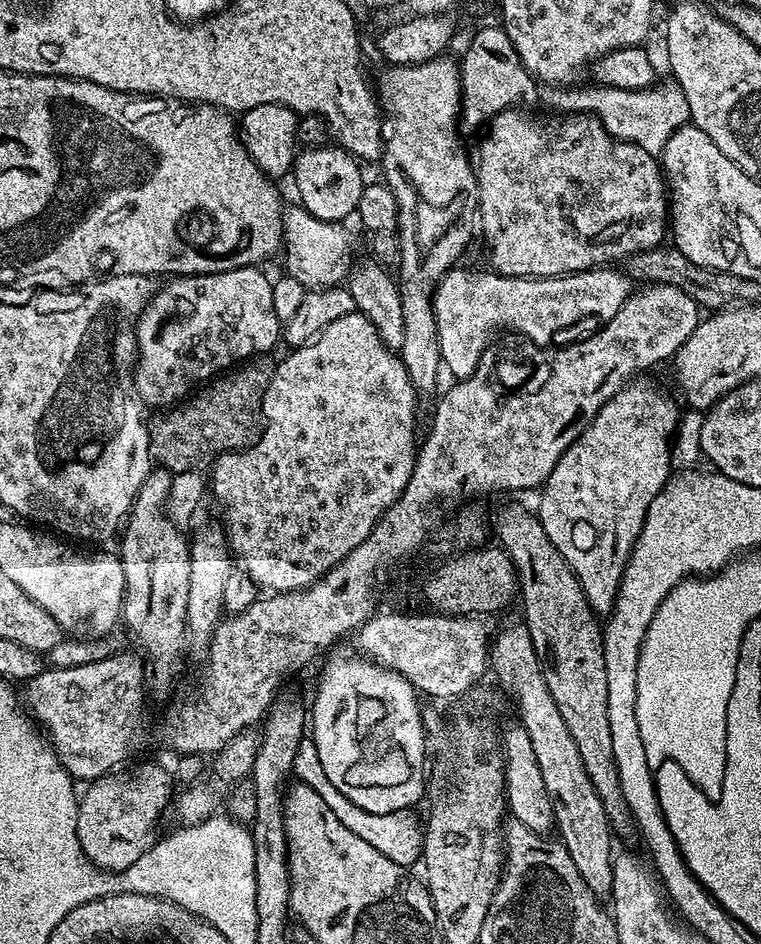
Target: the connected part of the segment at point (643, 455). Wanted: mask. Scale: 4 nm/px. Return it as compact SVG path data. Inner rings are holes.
M648 378L633 379L604 403L594 422L558 458L558 466L554 466L550 478L538 492L542 526L562 558L566 558L570 570L574 570L590 606L598 614L615 609L620 579L644 525L646 510L650 510L650 502L654 502L674 472L672 435L680 424L681 405L676 405L658 385L644 379Z

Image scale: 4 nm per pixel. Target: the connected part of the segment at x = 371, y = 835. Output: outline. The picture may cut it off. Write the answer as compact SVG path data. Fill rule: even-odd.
M310 738L304 739L298 746L298 754L294 758L292 770L299 783L318 790L322 802L326 802L326 806L330 806L330 810L334 810L334 818L338 818L347 829L354 831L363 841L370 842L370 845L374 846L379 853L386 855L391 861L405 866L412 866L415 860L417 863L421 859L421 817L419 820L412 813L415 811L408 808L390 814L370 814L366 810L354 806L354 802L350 802L350 798L346 798L346 794L342 794L342 790L338 790L338 786L334 786L334 782L330 782L330 778L326 778L326 770L322 770L322 762L318 759L318 746L314 746L314 742Z

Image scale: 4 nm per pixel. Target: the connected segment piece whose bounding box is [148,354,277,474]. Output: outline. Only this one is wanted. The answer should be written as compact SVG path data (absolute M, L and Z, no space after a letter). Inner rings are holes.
M261 354L235 365L207 381L183 402L169 407L161 420L151 421L148 438L155 463L173 474L199 472L211 466L219 456L251 448L262 431L262 402L277 365L272 358Z

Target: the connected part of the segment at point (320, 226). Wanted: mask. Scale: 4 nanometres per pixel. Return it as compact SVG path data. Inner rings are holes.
M289 207L284 214L282 241L283 271L304 284L308 290L343 285L354 263L352 236L343 223L332 223L312 217L304 207Z

